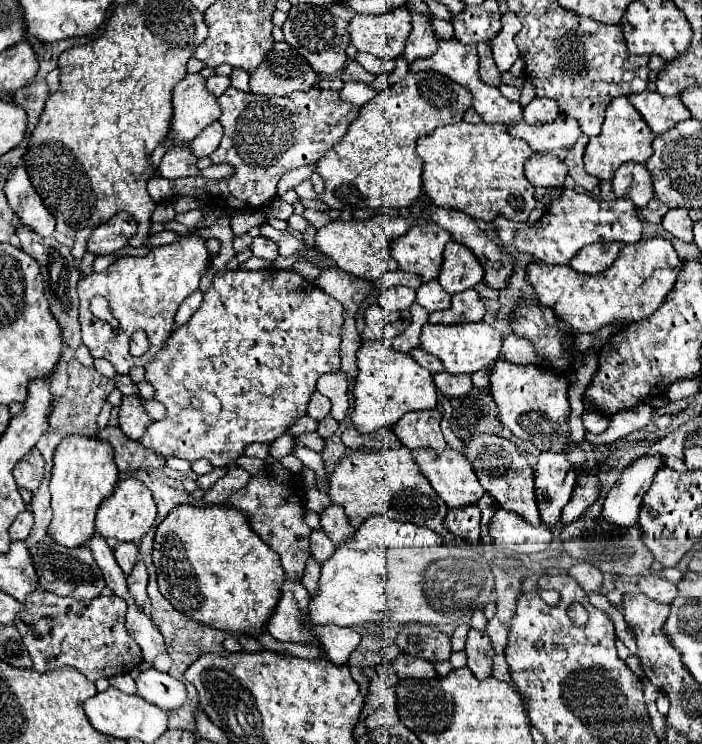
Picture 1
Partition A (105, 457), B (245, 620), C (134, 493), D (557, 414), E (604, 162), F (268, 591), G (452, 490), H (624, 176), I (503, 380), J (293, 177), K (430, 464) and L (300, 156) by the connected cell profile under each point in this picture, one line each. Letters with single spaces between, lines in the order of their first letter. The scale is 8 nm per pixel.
A
B F
C
D I
E
G K
H
J
L

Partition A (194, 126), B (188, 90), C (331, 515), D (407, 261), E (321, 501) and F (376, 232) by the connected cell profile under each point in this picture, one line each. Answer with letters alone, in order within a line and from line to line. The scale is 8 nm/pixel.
A B
C
D
E
F

